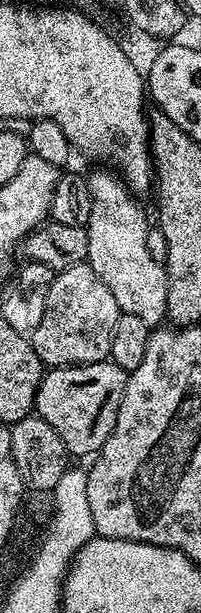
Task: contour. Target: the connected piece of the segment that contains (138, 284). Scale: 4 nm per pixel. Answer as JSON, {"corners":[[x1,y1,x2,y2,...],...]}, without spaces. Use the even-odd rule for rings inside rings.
{"corners":[[110,173,88,175,91,192,91,216,85,227,87,232,88,265,107,284,115,304,123,314,139,316,143,324,157,328,166,321,167,276,165,267,155,262,147,250,150,223,131,198,129,188]]}

